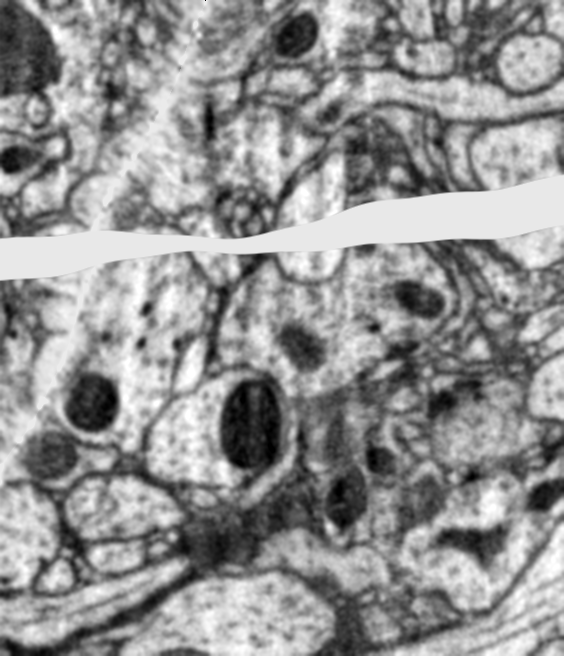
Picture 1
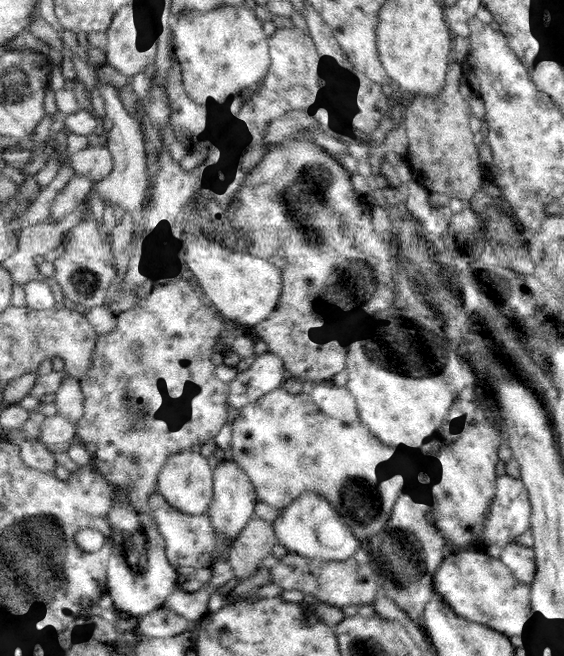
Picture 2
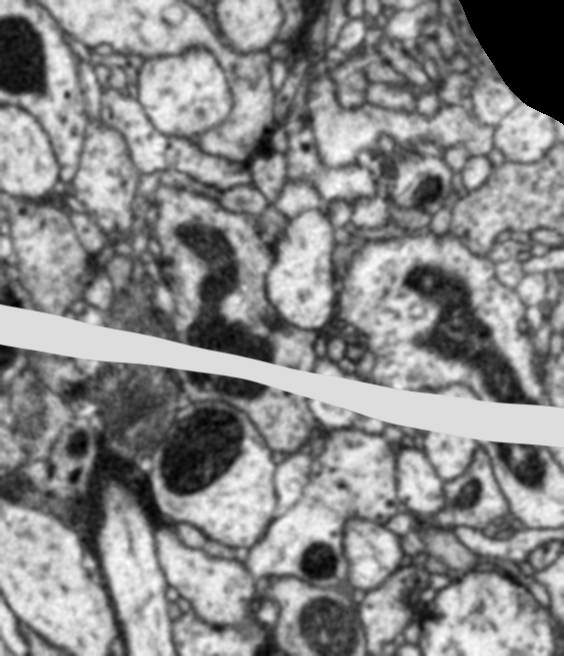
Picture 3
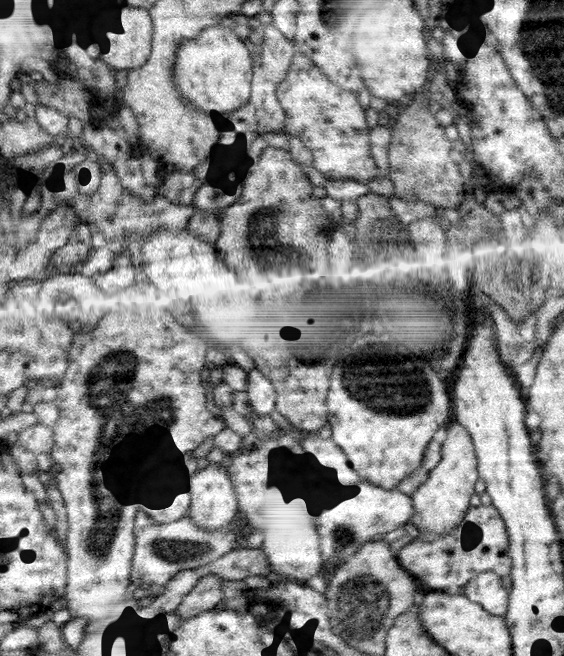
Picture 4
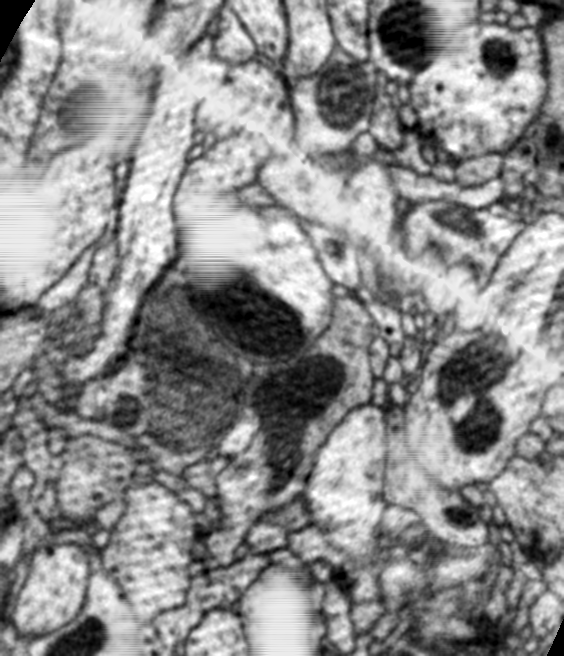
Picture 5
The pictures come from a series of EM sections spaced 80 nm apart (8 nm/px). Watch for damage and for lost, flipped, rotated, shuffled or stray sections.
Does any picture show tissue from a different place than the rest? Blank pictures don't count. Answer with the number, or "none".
none

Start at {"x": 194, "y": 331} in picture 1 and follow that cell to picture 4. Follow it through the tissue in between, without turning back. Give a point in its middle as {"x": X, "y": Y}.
{"x": 349, "y": 517}

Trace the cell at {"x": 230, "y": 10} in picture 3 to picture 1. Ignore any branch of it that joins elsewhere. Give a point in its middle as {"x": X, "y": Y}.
{"x": 525, "y": 63}

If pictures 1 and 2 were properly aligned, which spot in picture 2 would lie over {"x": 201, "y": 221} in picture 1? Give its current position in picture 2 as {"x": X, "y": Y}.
{"x": 231, "y": 394}

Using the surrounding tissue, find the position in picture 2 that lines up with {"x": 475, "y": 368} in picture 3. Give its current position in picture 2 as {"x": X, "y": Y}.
{"x": 145, "y": 453}

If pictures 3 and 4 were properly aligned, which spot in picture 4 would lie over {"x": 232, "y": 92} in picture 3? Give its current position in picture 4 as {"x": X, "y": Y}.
{"x": 169, "y": 99}

